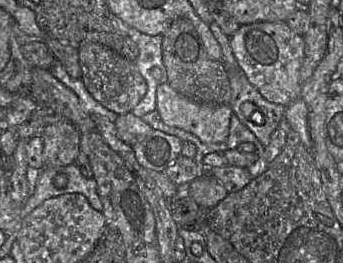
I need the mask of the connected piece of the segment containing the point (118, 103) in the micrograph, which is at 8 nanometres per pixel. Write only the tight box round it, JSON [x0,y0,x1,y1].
[78,43,147,115]

